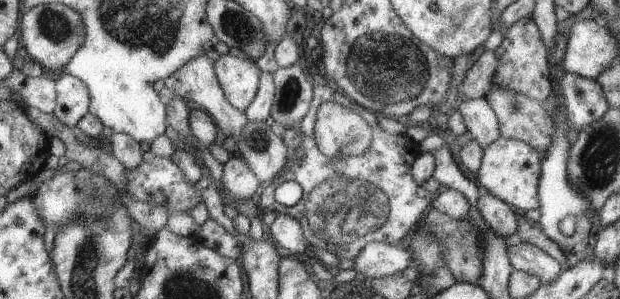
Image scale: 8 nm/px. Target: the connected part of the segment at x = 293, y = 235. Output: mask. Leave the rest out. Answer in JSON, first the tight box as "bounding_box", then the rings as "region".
{"bounding_box":[270,214,310,255],"region":[[[279,214],[270,228],[279,246],[287,248],[293,254],[304,255],[310,252],[309,242],[296,218]]]}

